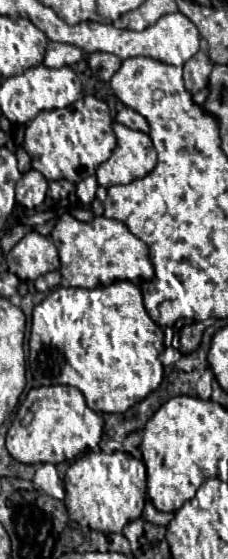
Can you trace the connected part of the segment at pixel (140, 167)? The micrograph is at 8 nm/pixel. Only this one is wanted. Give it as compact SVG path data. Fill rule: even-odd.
M114 123L114 133L118 143L110 159L96 171L98 183L106 189L140 179L156 167L156 149L146 133L128 129L122 123Z

